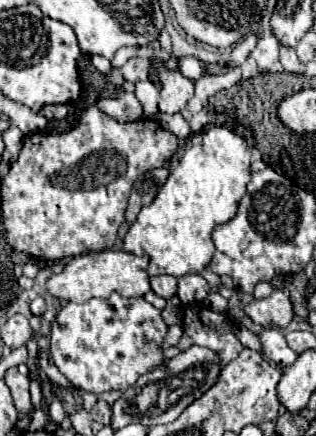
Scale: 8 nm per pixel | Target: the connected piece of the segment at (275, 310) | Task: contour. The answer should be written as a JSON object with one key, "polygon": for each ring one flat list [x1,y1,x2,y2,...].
{"polygon":[[275,289,265,299,253,299,253,301,249,301,243,307,243,311,253,319,253,323,257,323,261,327,267,327,267,325,287,327,291,317,293,317,289,295,283,289]]}

